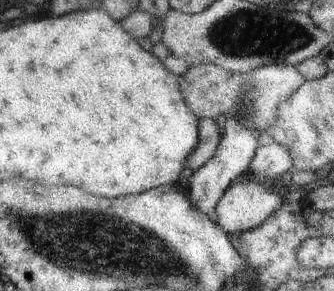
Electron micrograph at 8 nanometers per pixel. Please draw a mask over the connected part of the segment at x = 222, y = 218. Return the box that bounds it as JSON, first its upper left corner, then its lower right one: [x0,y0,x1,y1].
[214,177,282,234]

